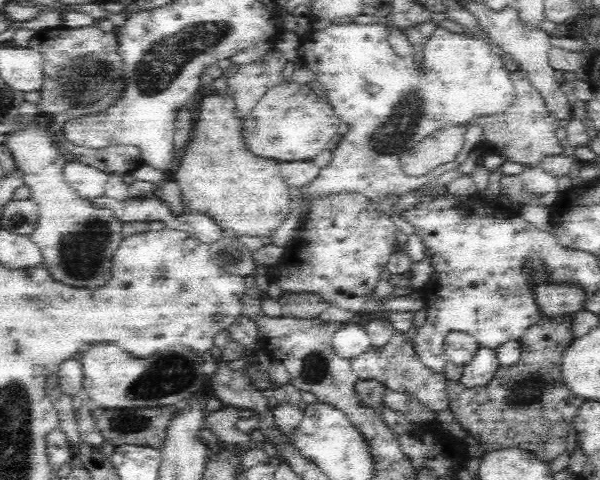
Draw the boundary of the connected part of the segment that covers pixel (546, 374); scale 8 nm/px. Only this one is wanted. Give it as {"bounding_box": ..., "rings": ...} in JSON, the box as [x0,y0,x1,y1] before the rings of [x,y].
{"bounding_box":[447,319,584,463],"rings":[[[540,319],[522,334],[519,339],[522,347],[521,359],[508,367],[500,367],[495,377],[482,387],[465,387],[461,381],[447,380],[449,410],[461,428],[484,446],[484,452],[509,447],[520,447],[531,451],[544,463],[550,463],[558,455],[566,453],[568,435],[573,427],[574,417],[584,401],[573,395],[564,382],[561,366],[566,349],[574,342],[570,319],[548,321]]]}

